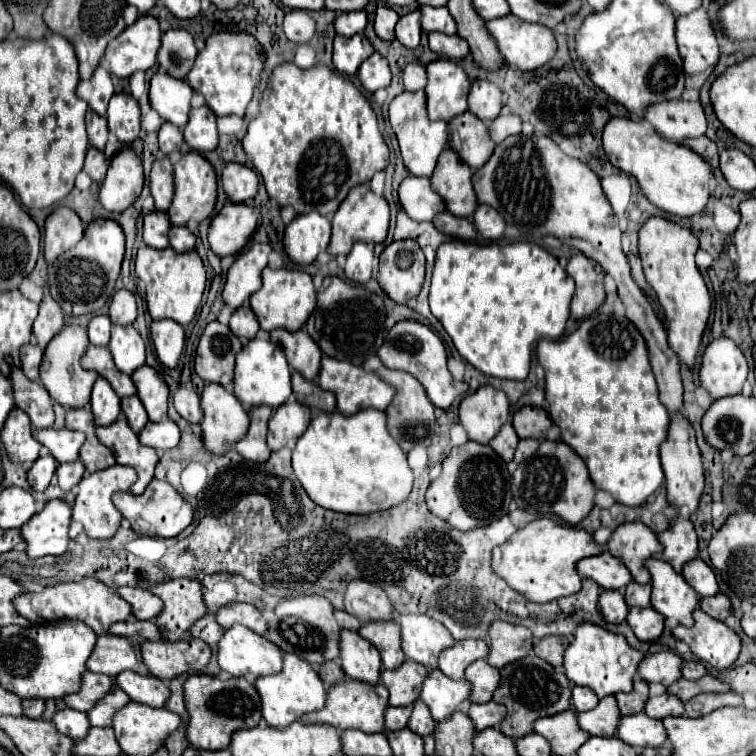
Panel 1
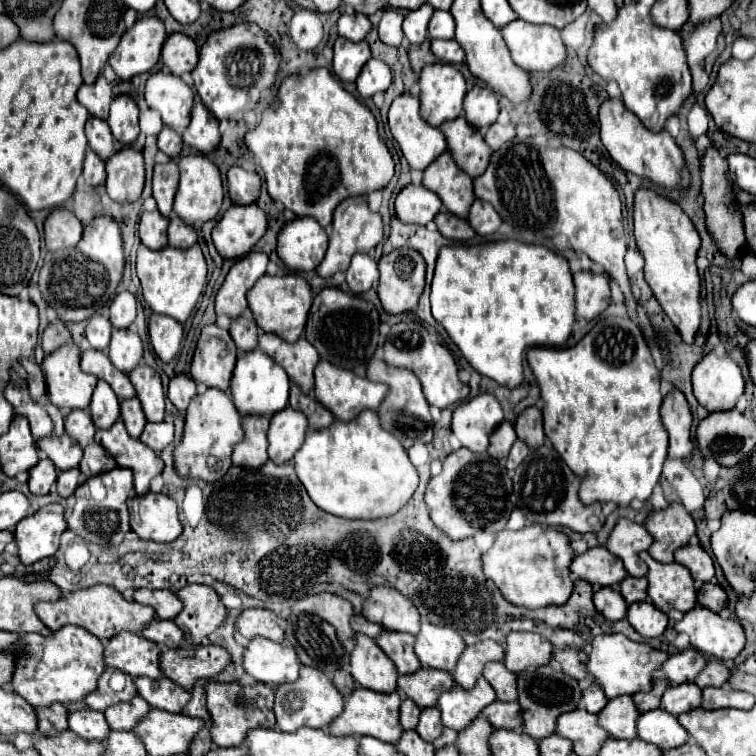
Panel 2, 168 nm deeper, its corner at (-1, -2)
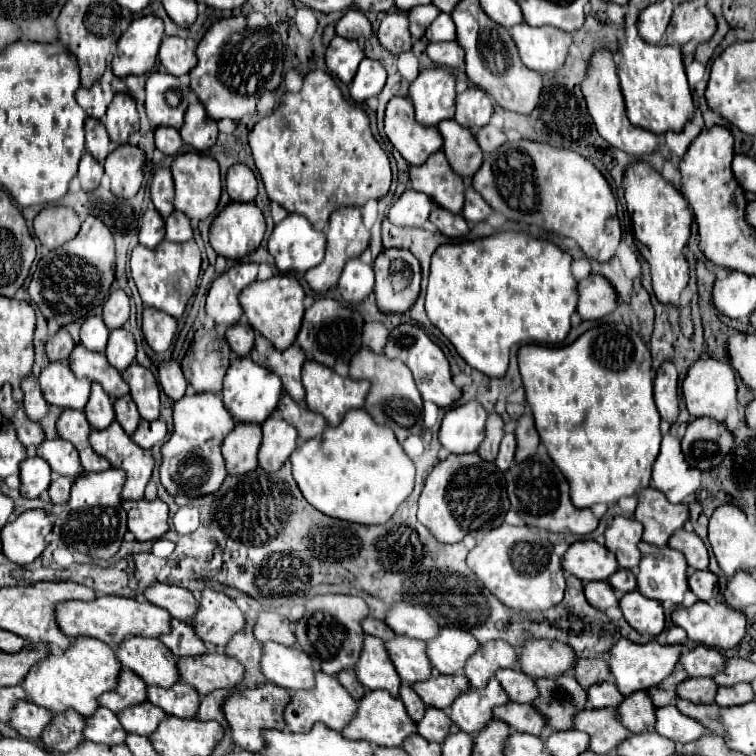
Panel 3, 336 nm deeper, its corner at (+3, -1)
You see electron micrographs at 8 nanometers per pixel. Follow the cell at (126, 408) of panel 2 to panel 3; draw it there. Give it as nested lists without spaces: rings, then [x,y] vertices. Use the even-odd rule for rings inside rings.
[[[121,396],[115,400],[115,420],[121,424],[121,428],[131,436],[141,420],[139,410],[131,396]]]

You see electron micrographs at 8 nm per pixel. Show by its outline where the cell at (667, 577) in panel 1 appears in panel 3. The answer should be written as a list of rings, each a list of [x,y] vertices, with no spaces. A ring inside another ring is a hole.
[[[645,542],[639,544],[641,564],[637,570],[637,588],[643,596],[659,602],[681,604],[687,586],[685,556],[669,546],[657,548]]]

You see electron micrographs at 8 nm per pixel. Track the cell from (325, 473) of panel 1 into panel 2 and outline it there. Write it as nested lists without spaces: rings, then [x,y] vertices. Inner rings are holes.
[[[369,409],[349,423],[335,421],[327,429],[309,431],[293,465],[311,501],[325,513],[345,519],[391,517],[411,499],[419,483],[407,451],[377,423],[377,413]]]

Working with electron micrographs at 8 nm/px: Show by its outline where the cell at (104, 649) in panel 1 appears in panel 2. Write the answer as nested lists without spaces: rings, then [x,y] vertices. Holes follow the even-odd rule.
[[[121,631],[105,645],[105,663],[107,667],[121,669],[131,677],[149,677],[161,679],[159,667],[161,647],[137,633]]]

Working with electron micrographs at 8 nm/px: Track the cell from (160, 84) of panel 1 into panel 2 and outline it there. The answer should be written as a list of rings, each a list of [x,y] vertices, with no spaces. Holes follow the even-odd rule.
[[[169,71],[149,75],[145,85],[145,99],[151,109],[157,109],[161,113],[167,127],[173,127],[181,133],[189,125],[193,91],[181,77]]]

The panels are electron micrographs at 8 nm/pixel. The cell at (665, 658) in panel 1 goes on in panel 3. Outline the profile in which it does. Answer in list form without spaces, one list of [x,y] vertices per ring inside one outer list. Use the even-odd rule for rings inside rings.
[[[697,646],[681,654],[679,664],[687,672],[687,676],[713,676],[723,670],[723,656],[717,650],[709,650],[705,646]]]

